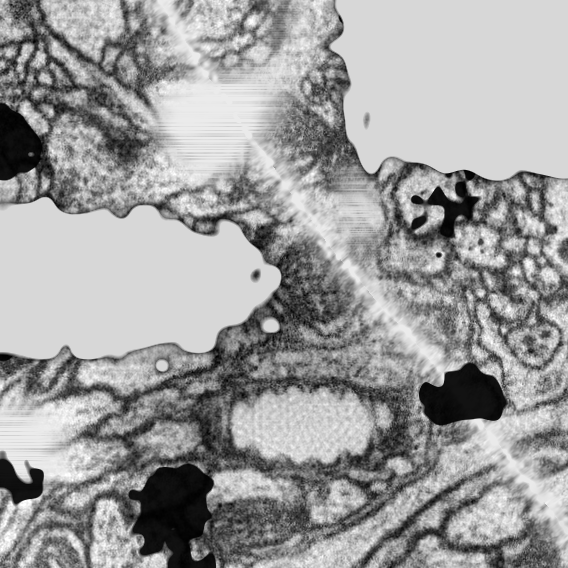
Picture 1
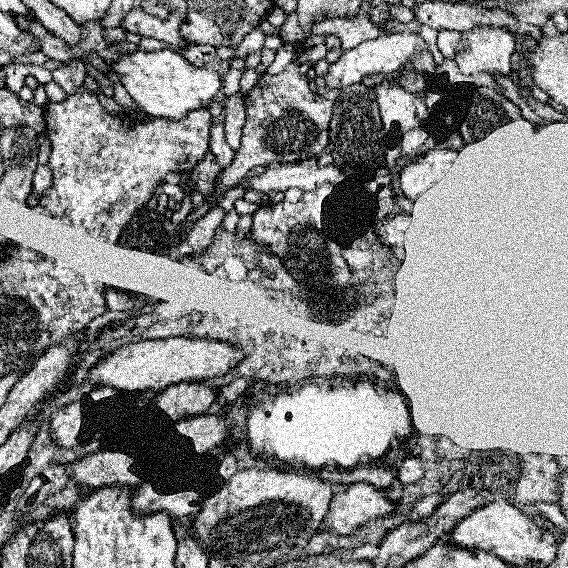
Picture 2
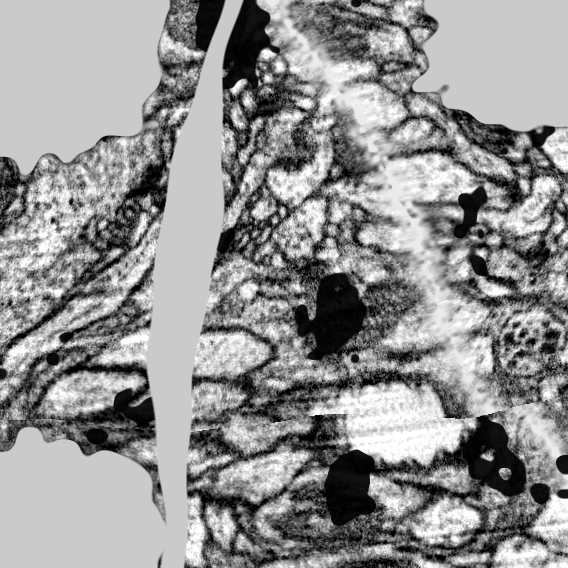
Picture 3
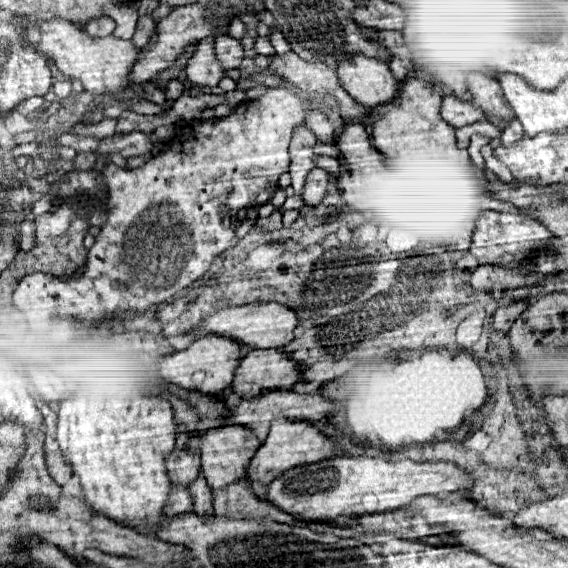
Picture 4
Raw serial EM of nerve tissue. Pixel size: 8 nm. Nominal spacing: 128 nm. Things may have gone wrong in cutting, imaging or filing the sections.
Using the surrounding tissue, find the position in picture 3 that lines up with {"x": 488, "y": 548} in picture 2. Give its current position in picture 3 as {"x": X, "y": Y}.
{"x": 551, "y": 539}

